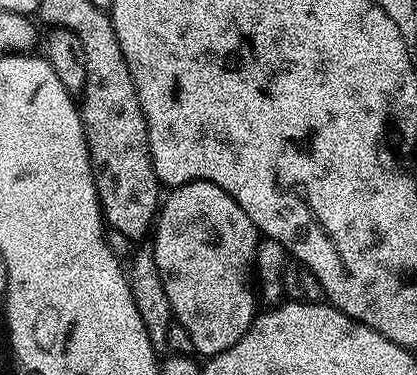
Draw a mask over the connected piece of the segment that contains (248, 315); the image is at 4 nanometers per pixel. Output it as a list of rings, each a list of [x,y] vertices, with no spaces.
[[[190,181],[174,186],[171,193],[162,198],[161,208],[153,226],[153,248],[161,279],[165,283],[165,295],[169,295],[174,320],[193,339],[195,353],[200,358],[216,357],[221,351],[229,351],[245,331],[254,323],[257,316],[255,301],[257,289],[253,284],[255,250],[261,240],[255,224],[241,211],[241,207],[217,183]]]

